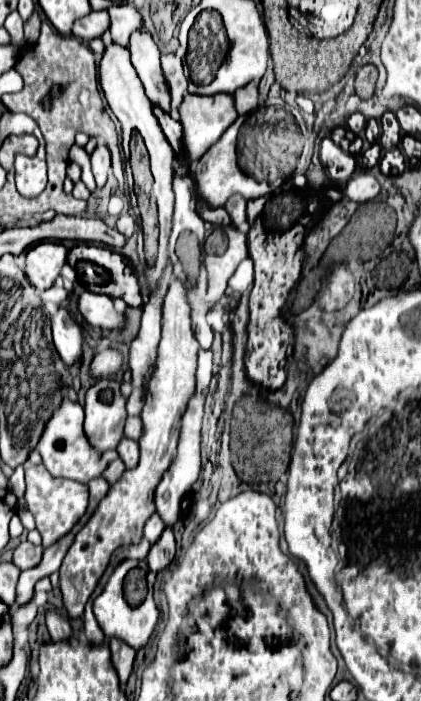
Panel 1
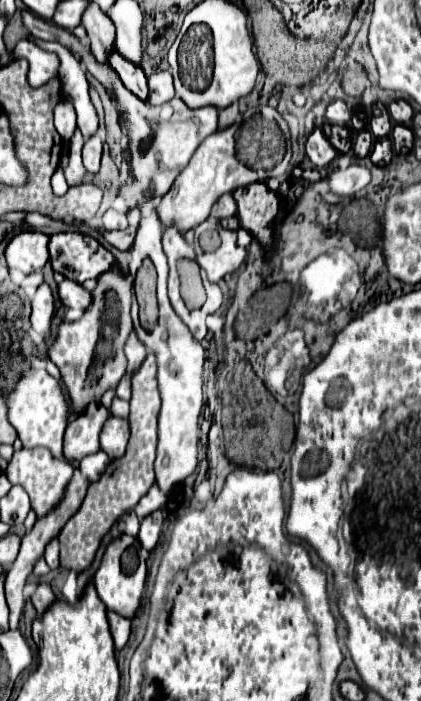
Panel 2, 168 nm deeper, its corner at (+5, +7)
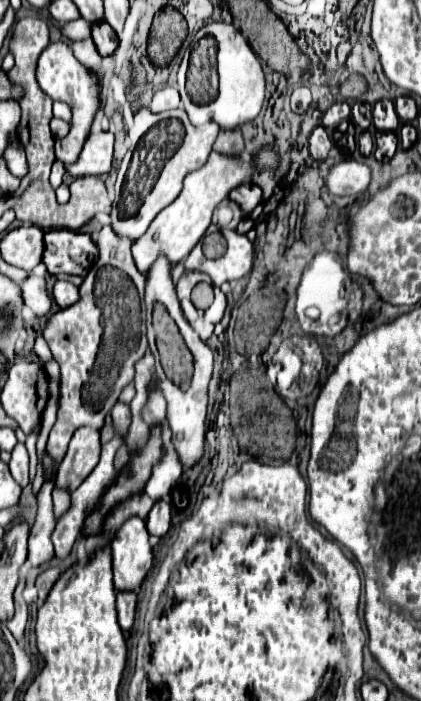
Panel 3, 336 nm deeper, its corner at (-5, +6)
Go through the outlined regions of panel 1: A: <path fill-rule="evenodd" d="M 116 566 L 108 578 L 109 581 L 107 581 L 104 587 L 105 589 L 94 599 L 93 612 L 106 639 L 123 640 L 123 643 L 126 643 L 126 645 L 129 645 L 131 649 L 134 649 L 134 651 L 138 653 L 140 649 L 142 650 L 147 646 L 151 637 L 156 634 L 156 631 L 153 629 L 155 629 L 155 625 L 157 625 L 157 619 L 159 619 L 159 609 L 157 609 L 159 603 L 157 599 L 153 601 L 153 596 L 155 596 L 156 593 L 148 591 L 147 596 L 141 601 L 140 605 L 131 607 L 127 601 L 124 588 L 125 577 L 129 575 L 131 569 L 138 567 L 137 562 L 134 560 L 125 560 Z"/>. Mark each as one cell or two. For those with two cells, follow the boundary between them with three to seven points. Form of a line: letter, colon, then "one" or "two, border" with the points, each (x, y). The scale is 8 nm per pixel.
A: one

